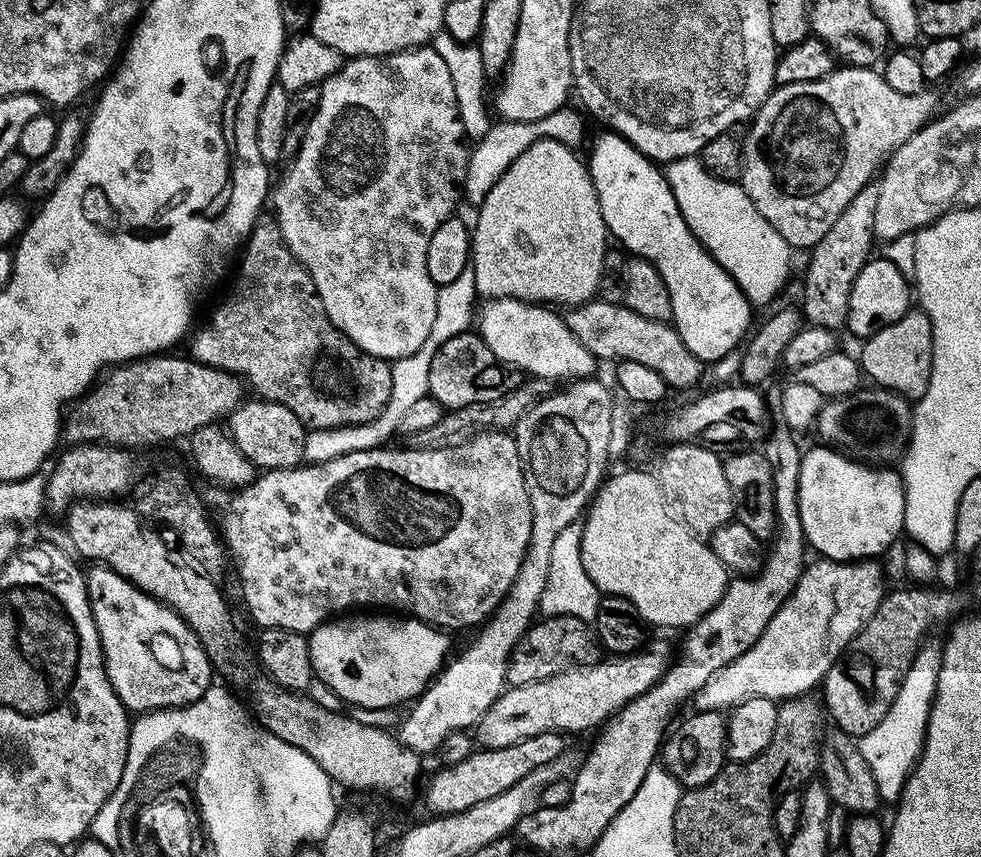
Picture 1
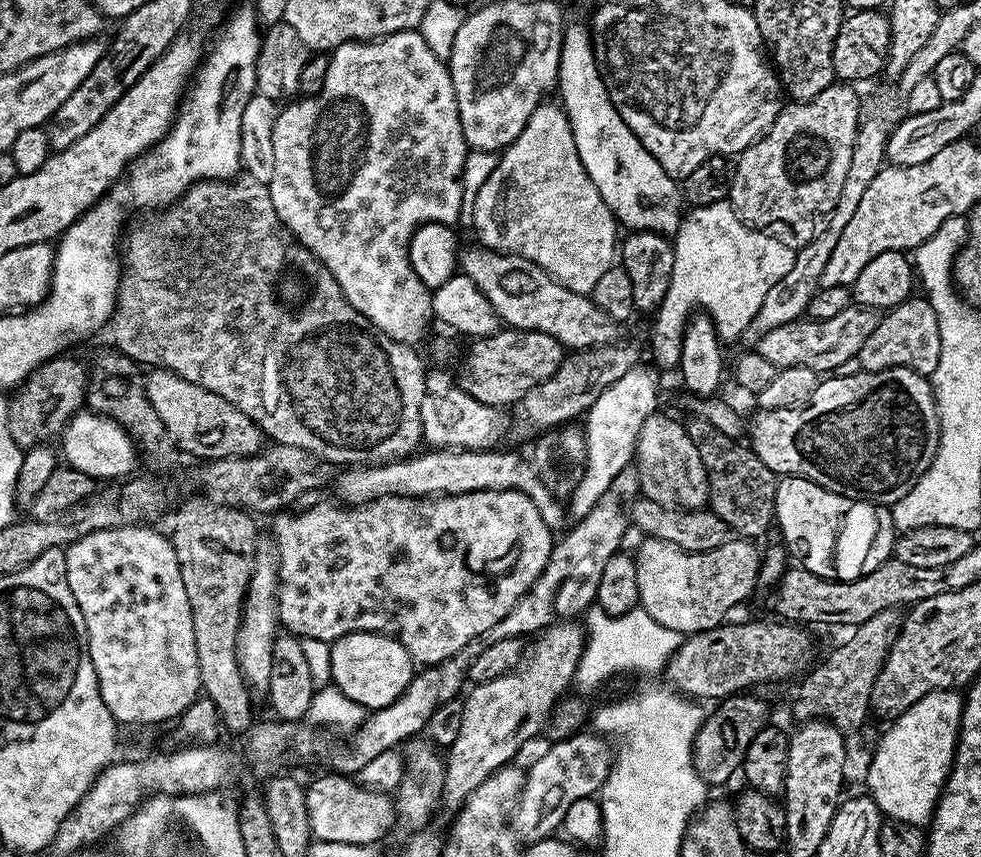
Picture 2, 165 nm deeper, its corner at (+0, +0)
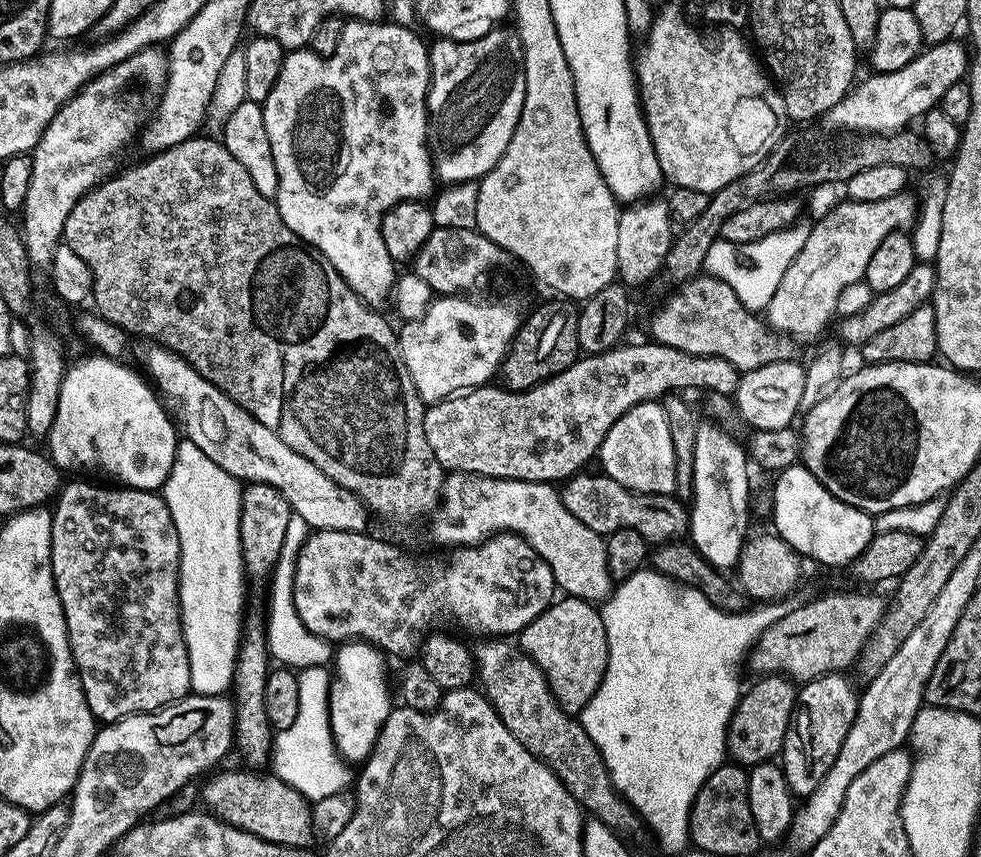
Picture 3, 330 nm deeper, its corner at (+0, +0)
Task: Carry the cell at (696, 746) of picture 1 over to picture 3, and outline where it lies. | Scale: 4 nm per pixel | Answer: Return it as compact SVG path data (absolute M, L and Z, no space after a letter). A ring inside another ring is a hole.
M764 674L752 689L745 691L736 703L734 714L728 723L726 752L741 766L763 764L779 757L784 748L786 730L796 710L797 685L789 677Z

